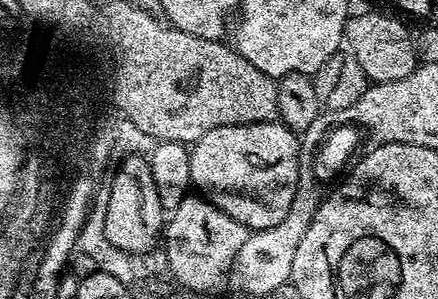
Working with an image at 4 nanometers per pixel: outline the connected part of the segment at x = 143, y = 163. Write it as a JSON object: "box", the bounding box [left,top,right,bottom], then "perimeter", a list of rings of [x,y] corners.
{"box":[106,156,166,256],"perimeter":[[[128,156],[115,167],[112,187],[107,187],[106,236],[131,256],[144,254],[159,243],[166,226],[166,212],[158,200],[158,188],[154,188],[154,176],[150,174],[147,157]]]}

